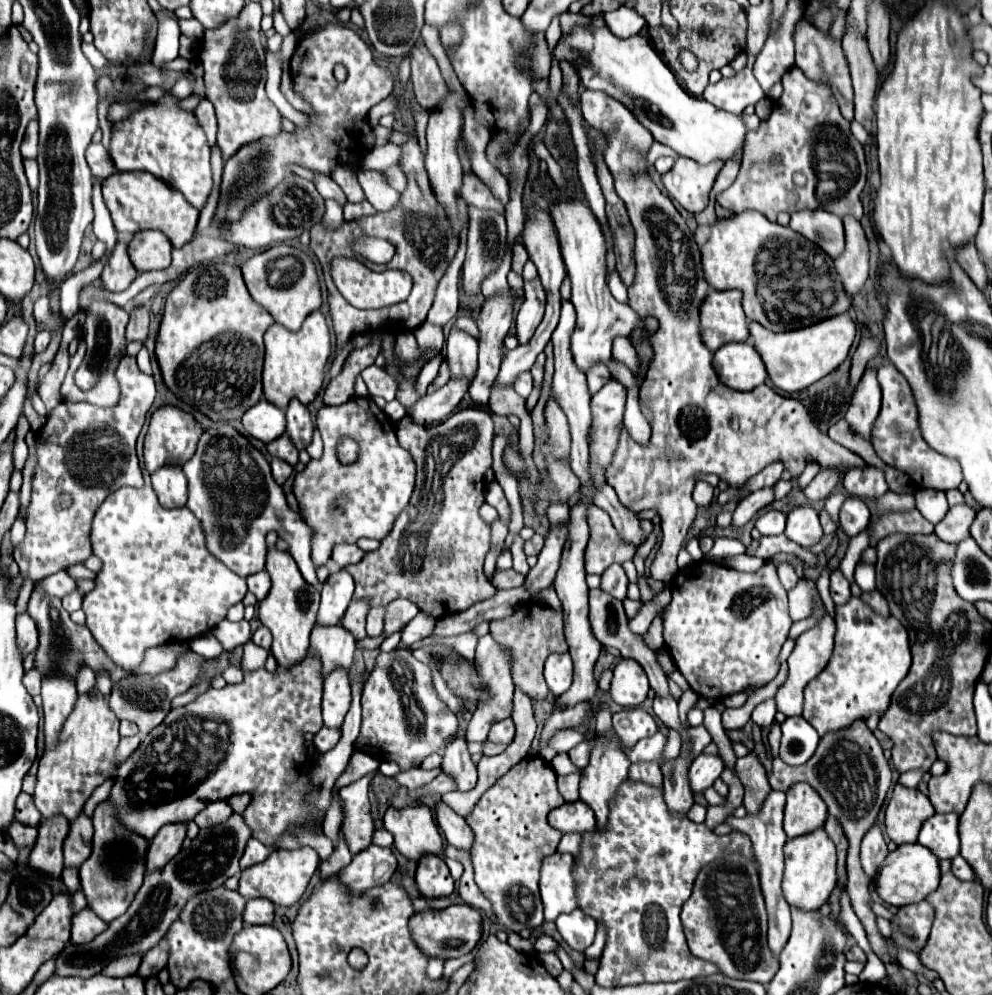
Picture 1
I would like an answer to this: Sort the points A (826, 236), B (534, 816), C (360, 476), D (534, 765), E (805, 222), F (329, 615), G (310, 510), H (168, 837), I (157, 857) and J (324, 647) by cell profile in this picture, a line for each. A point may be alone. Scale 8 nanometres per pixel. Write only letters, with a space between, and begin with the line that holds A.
A E
B D
C G
F
H I
J

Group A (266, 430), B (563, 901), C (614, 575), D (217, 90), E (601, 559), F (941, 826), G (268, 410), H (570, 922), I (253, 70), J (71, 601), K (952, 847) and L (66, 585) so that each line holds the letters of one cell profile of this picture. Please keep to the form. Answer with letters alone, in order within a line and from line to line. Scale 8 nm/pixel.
A G
B
C
D I
E
F K
H
J
L

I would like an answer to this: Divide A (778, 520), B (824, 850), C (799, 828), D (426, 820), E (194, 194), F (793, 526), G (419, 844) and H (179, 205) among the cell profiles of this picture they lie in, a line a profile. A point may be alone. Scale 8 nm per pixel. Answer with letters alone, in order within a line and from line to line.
A
B
C
D G
E
F
H

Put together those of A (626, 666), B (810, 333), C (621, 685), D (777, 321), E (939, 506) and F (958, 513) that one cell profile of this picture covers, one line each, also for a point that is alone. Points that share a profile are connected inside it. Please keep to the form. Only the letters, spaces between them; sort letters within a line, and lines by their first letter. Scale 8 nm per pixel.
A C
B
D
E
F

